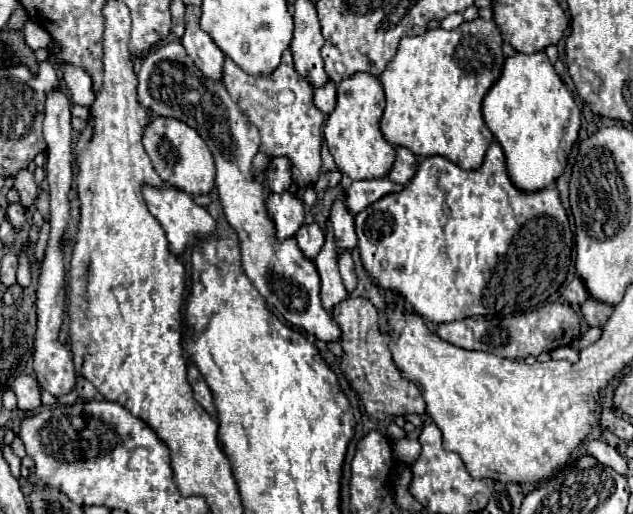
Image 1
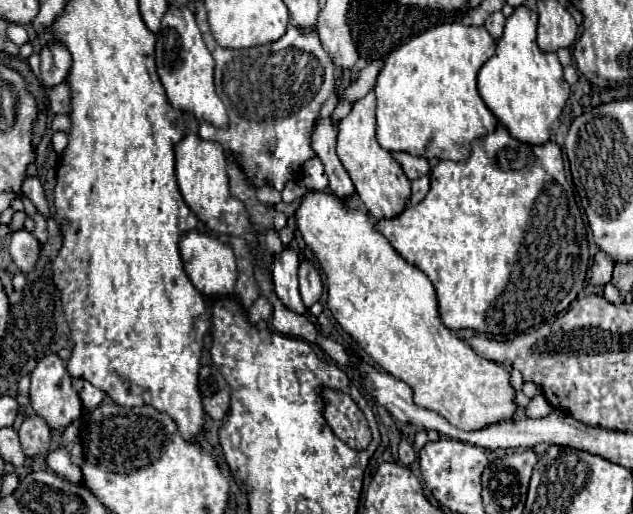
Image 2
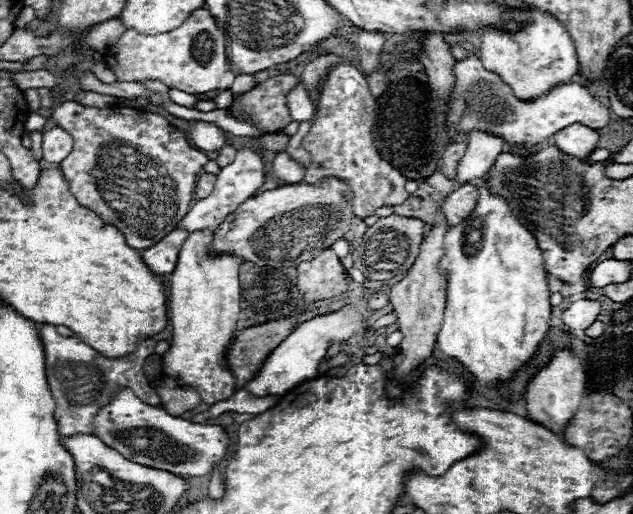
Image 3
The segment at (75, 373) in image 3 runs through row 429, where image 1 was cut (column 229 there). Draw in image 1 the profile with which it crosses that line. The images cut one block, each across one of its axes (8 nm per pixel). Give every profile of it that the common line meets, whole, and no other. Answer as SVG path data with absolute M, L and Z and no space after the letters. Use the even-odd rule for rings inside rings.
M290 48L284 50L278 68L270 74L252 76L236 66L230 58L224 60L222 82L246 118L258 128L262 142L260 152L268 158L286 156L290 160L292 182L300 188L310 186L320 176L320 144L324 114L314 106L314 86L294 70Z

